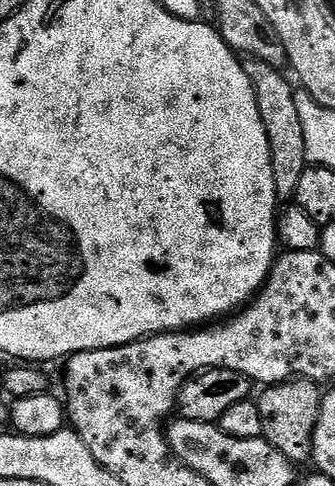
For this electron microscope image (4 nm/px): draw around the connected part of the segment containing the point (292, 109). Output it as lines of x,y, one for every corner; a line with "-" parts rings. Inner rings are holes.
246,58
243,61
245,75
249,75
249,83
253,83
253,91
257,95
257,111
261,111
261,123
265,123
265,135
269,135
269,155
273,163
273,183
280,202
287,203
292,200
297,191
297,183
301,183
301,175
308,169
305,155
305,134
301,127
301,114
297,112
296,86
287,82
284,70
277,65
261,63
261,59

